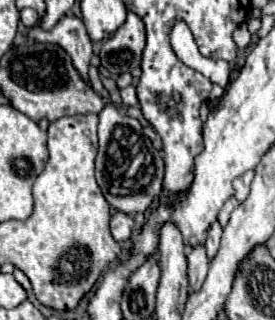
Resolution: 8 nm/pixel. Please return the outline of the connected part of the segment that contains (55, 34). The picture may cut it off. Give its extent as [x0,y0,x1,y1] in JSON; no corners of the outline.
[29,16,92,84]

